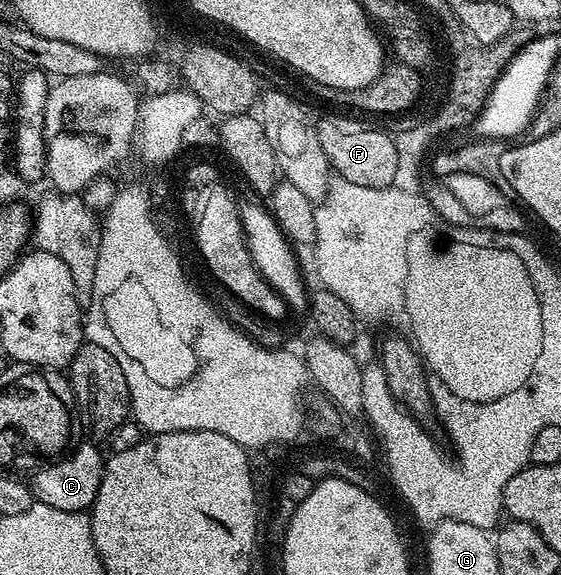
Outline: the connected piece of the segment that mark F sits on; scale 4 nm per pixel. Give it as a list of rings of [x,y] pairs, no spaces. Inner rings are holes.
[[[325,115],[321,120],[316,120],[318,139],[330,168],[351,185],[363,185],[366,189],[393,186],[395,169],[398,168],[394,136],[377,127],[368,127],[367,124],[352,119],[357,117],[349,115]]]

